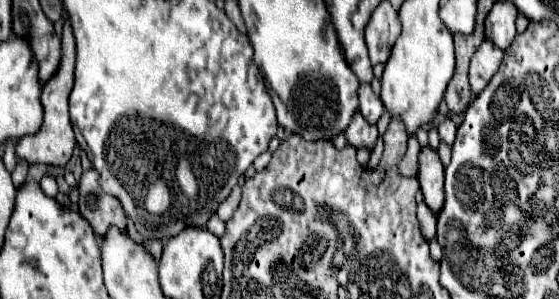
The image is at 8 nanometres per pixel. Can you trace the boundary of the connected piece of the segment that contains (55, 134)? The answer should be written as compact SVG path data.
M64 17L64 35L62 35L62 61L56 71L56 75L42 87L42 109L44 109L44 121L38 133L22 137L16 141L16 159L26 161L26 163L44 163L52 167L64 167L72 155L72 149L76 145L72 123L68 117L68 95L74 85L74 61L76 61L76 43L72 35L72 25L70 19Z

